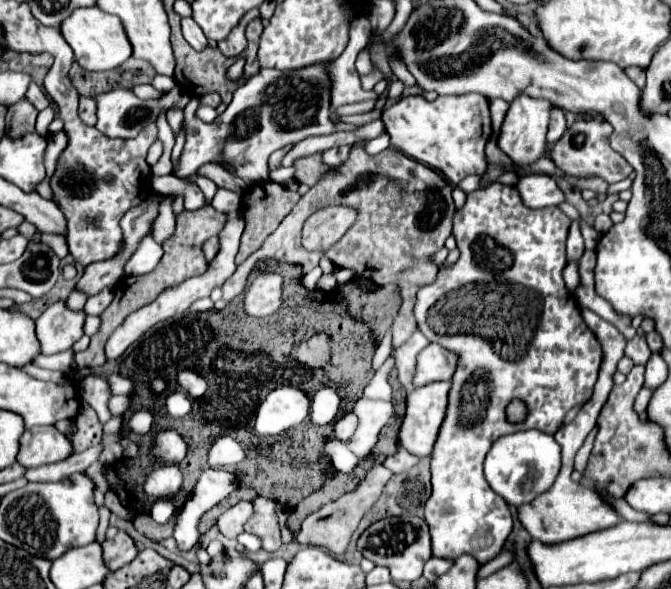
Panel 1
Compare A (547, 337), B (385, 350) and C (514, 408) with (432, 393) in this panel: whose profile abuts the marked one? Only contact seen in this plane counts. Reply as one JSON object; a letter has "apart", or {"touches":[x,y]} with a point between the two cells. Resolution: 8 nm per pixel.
{"A":{"touches":[442,419]},"B":"apart","C":"apart"}

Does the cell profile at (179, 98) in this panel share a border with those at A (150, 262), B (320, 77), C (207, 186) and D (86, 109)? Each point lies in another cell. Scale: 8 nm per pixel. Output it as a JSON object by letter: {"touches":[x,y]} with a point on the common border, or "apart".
{"A":"apart","B":{"touches":[188,102]},"C":"apart","D":{"touches":[95,111]}}

